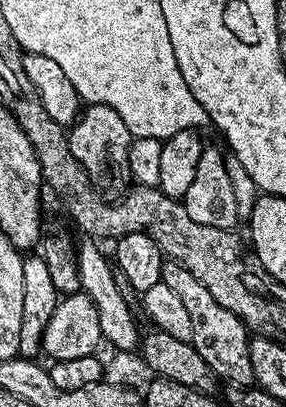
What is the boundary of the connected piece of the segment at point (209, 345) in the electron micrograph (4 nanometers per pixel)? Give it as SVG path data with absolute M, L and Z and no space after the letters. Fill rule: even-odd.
M165 261L160 281L182 300L194 327L192 346L198 352L198 356L202 356L202 360L206 360L206 364L216 373L217 379L228 384L251 383L254 379L254 368L250 364L248 347L250 331L243 320L234 316L234 312L222 308L222 304L218 304L218 300L214 300L209 290L198 281L198 276L194 276L178 262Z

